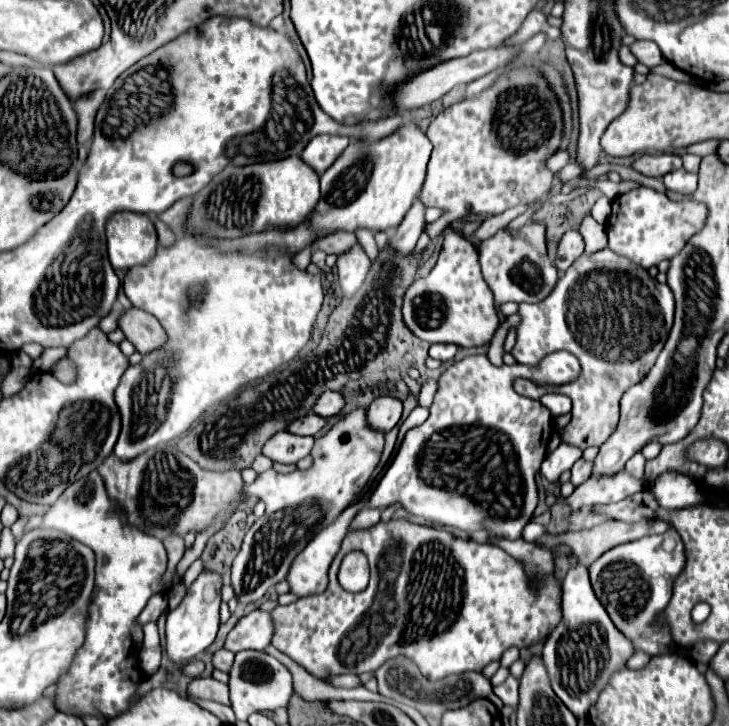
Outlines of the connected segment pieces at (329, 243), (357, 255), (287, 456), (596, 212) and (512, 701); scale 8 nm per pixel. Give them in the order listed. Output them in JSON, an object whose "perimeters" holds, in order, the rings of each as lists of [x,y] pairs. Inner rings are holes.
{"perimeters":[[[[334,232],[332,236],[324,236],[324,240],[316,240],[316,248],[324,250],[326,254],[342,254],[350,246],[354,246],[358,240],[352,232]]],[[[358,244],[356,248],[350,248],[344,256],[338,256],[338,280],[342,286],[344,296],[352,296],[360,284],[364,282],[368,270],[370,270],[370,260],[364,252],[364,248]]],[[[278,432],[264,444],[262,454],[274,462],[296,464],[300,458],[306,458],[314,446],[312,436],[296,436],[290,432]]],[[[602,196],[602,198],[594,204],[594,208],[592,208],[592,218],[594,218],[596,222],[600,222],[600,224],[606,224],[606,220],[608,220],[610,212],[612,212],[610,200],[608,200],[606,196]]],[[[508,676],[504,684],[494,688],[494,694],[508,706],[518,706],[518,680],[514,676]]]]}

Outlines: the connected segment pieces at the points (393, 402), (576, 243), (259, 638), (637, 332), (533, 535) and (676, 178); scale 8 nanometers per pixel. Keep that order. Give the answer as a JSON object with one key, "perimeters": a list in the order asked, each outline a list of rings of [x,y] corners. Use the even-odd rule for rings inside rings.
{"perimeters":[[[[378,396],[368,408],[368,424],[374,430],[392,430],[402,416],[402,402],[392,396]]],[[[576,230],[566,232],[566,234],[560,238],[560,244],[558,244],[556,268],[558,268],[560,272],[564,272],[582,252],[584,252],[584,238],[580,236],[580,232],[576,232]]],[[[252,610],[250,614],[242,616],[238,624],[228,632],[224,648],[230,652],[240,650],[264,650],[274,634],[270,612]]],[[[604,248],[594,254],[582,254],[576,264],[572,264],[558,280],[552,294],[540,304],[520,304],[522,322],[518,324],[518,342],[512,348],[512,356],[520,364],[536,366],[540,360],[556,350],[570,350],[578,356],[582,364],[582,374],[564,386],[538,386],[532,380],[516,380],[514,390],[528,398],[540,398],[548,392],[560,392],[572,400],[572,420],[563,429],[562,442],[576,446],[580,450],[588,446],[600,446],[616,430],[620,418],[620,398],[636,382],[640,382],[656,356],[662,352],[668,332],[674,322],[674,296],[668,284],[660,284],[644,268],[628,264],[626,258],[616,256],[612,250]]],[[[528,522],[526,528],[522,530],[522,538],[528,540],[528,542],[536,542],[542,534],[546,532],[546,528],[542,524],[536,524],[536,522]]],[[[680,168],[680,170],[668,172],[662,180],[664,180],[664,184],[668,186],[668,190],[678,192],[678,194],[690,194],[690,192],[694,192],[694,190],[696,190],[698,176],[696,176],[696,174],[686,172],[684,168]]]]}

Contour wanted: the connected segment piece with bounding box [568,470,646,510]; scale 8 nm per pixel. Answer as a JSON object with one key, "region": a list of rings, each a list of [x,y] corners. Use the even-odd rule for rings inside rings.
{"region":[[[624,470],[616,472],[616,476],[590,476],[574,490],[574,494],[568,498],[568,504],[572,510],[594,504],[612,504],[628,498],[644,486],[644,480],[628,476]]]}

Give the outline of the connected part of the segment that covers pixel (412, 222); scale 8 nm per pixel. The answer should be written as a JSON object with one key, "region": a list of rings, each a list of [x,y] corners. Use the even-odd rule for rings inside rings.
{"region":[[[416,200],[412,204],[412,208],[408,210],[408,214],[404,216],[404,220],[400,222],[400,226],[392,232],[390,244],[396,250],[400,250],[400,254],[408,254],[410,250],[414,250],[424,226],[426,226],[424,214],[426,214],[426,206],[420,204],[420,200]]]}

